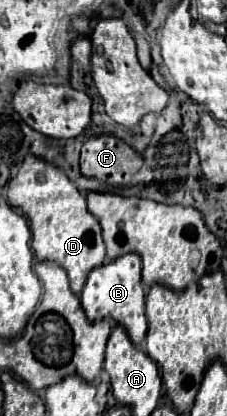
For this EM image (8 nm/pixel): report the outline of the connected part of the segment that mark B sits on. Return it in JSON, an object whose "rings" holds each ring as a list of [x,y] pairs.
{"rings":[[[126,254],[110,264],[104,264],[100,268],[94,268],[94,272],[90,272],[86,286],[82,290],[82,308],[86,312],[86,318],[90,322],[98,322],[98,320],[106,320],[112,318],[116,320],[116,324],[124,326],[132,344],[140,344],[146,336],[148,330],[148,322],[146,322],[146,294],[142,288],[142,260],[138,254]]]}

